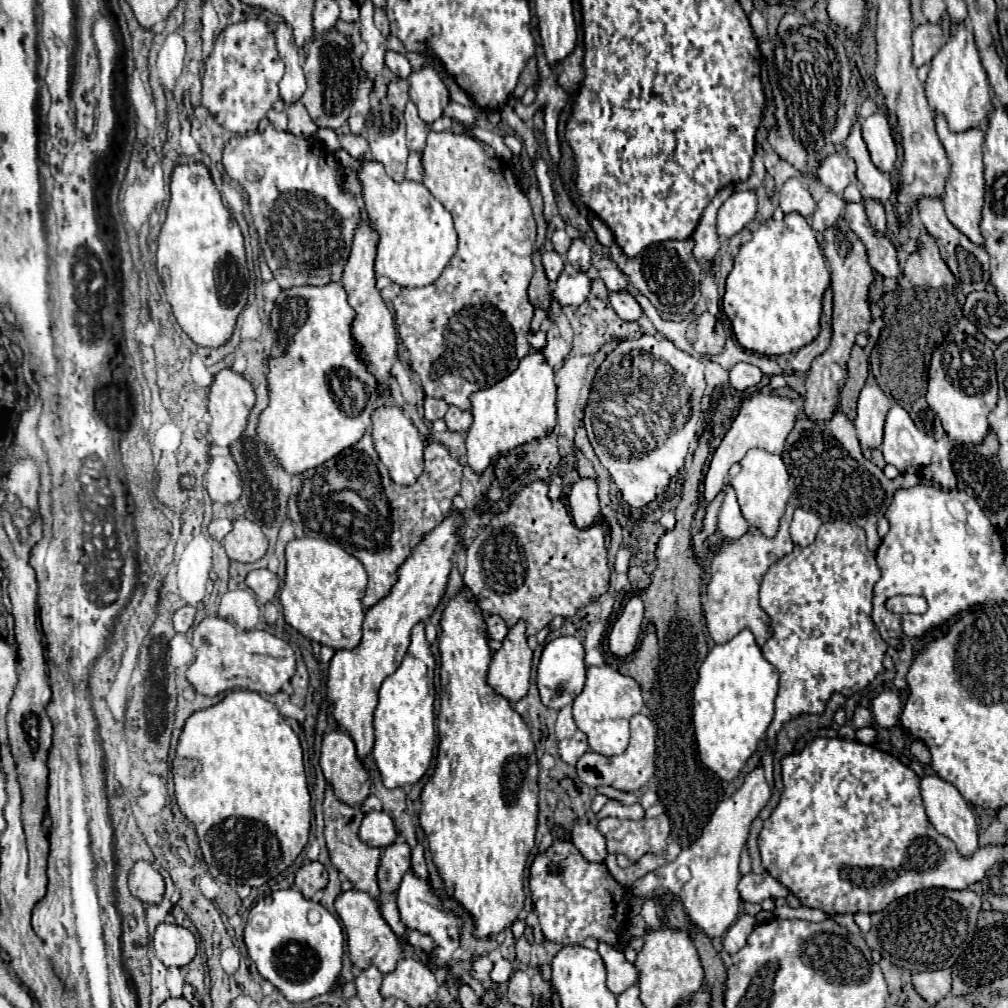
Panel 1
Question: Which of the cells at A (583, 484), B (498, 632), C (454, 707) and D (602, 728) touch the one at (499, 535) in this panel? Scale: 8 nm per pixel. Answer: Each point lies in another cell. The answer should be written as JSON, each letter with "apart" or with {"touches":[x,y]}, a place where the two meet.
{"A":{"touches":[578,526]},"B":{"touches":[500,617]},"C":{"touches":[474,601]},"D":"apart"}

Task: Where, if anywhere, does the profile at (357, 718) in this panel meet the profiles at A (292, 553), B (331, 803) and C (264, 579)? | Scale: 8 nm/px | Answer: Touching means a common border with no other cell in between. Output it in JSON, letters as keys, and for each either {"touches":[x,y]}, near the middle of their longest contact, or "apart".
{"A":{"touches":[360,640]},"B":"apart","C":"apart"}

